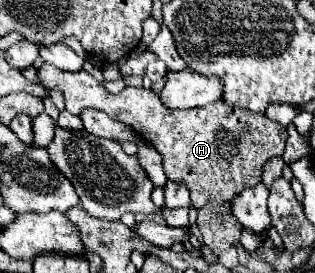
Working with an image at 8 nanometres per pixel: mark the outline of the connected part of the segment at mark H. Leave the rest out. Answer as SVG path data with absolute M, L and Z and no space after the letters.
M42 64L38 70L38 78L46 90L60 90L66 102L66 110L70 114L80 114L84 108L96 108L106 112L110 118L120 120L128 124L136 134L140 134L148 144L152 144L162 154L162 164L168 180L182 182L190 190L190 200L194 208L206 208L206 206L222 206L230 202L234 196L238 196L244 188L256 186L262 180L262 168L266 160L274 156L282 156L284 144L288 138L288 132L282 124L268 120L264 114L246 112L242 108L228 106L226 102L218 100L214 104L208 104L204 108L190 108L190 110L170 110L166 108L158 94L148 92L144 88L132 88L126 86L118 94L110 94L104 90L104 86L92 78L86 70L78 72L64 72L60 68L54 68L52 64Z

